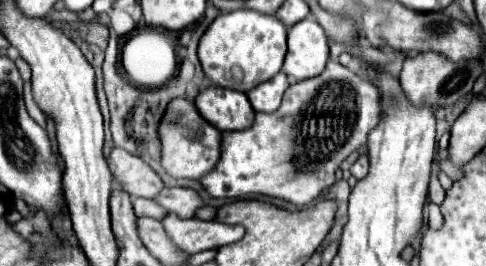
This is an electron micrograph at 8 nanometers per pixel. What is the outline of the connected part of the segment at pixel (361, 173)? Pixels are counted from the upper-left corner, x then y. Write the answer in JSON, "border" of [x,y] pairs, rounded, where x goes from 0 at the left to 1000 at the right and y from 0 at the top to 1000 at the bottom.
{"border":[[[741,579],[741,594],[728,609],[728,624],[720,632],[720,647],[724,647],[724,662],[728,669],[749,669],[753,654],[757,654],[757,586],[753,579]]]}

